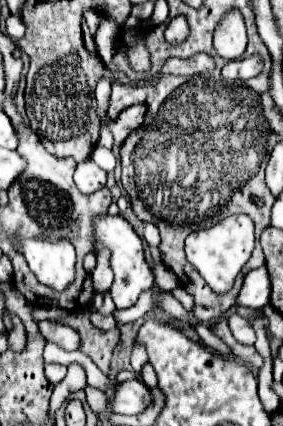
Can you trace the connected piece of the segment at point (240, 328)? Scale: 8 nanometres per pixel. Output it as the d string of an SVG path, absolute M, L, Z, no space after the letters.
M233 314L228 319L228 325L233 336L236 336L238 340L244 340L246 344L254 344L256 334L248 320L238 314Z

